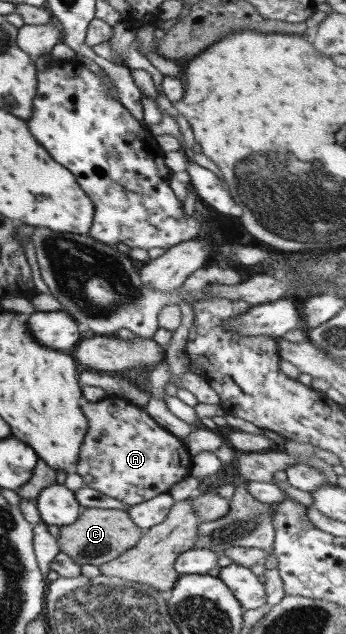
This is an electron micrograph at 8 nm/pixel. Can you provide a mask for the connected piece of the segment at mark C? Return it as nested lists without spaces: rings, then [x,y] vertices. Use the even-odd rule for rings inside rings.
[[[83,508],[72,523],[59,527],[57,543],[59,551],[65,553],[74,563],[80,566],[99,566],[135,546],[142,533],[126,510]]]

